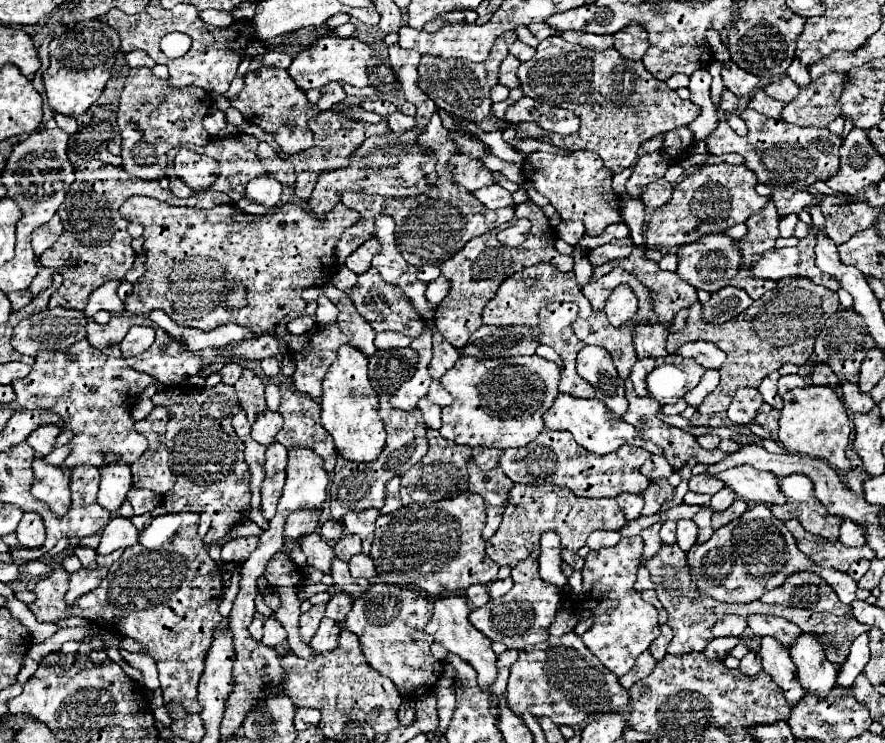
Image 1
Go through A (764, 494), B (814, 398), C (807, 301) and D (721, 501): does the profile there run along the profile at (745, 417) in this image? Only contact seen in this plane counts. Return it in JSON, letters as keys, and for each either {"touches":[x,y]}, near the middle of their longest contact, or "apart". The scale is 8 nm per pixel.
{"A":"apart","B":"apart","C":{"touches":[736,392]},"D":"apart"}

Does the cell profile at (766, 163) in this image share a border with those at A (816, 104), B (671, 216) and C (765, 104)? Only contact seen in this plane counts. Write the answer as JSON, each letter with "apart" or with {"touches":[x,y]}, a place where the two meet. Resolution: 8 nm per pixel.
{"A":{"touches":[802,126]},"B":{"touches":[751,171]},"C":{"touches":[763,114]}}

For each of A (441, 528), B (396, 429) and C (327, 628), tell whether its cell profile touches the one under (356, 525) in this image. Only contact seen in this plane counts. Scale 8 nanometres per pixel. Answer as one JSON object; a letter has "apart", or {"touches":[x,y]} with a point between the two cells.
{"A":{"touches":[373,534]},"B":{"touches":[359,511]},"C":"apart"}

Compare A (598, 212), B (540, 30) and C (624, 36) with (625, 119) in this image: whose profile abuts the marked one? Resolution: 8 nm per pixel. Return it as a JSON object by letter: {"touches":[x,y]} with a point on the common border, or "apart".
{"A":{"touches":[598,157]},"B":{"touches":[549,37]},"C":{"touches":[625,57]}}

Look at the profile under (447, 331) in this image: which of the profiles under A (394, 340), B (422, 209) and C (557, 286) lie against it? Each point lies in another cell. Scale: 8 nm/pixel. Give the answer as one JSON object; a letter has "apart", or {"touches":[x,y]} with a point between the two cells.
{"A":"apart","B":{"touches":[466,243]},"C":{"touches":[492,297]}}

